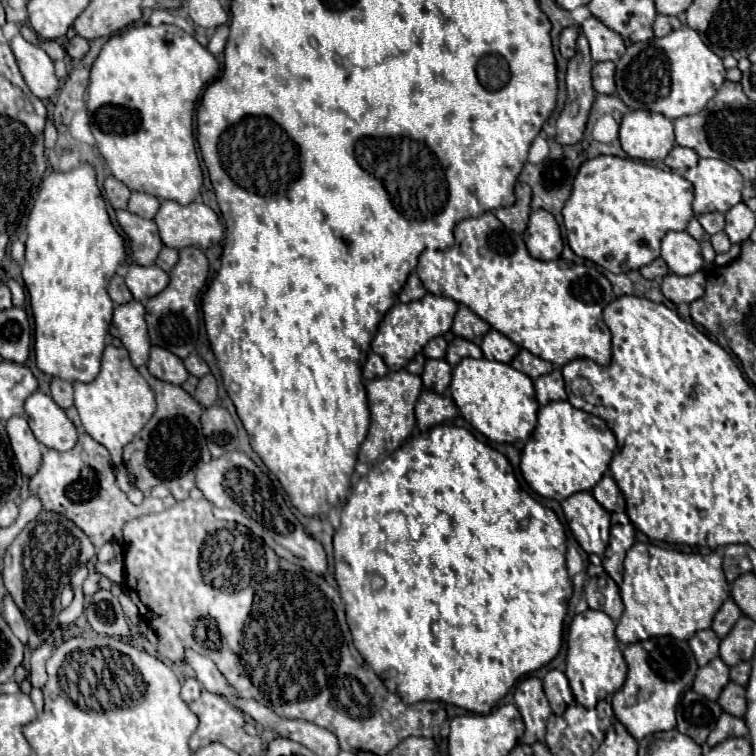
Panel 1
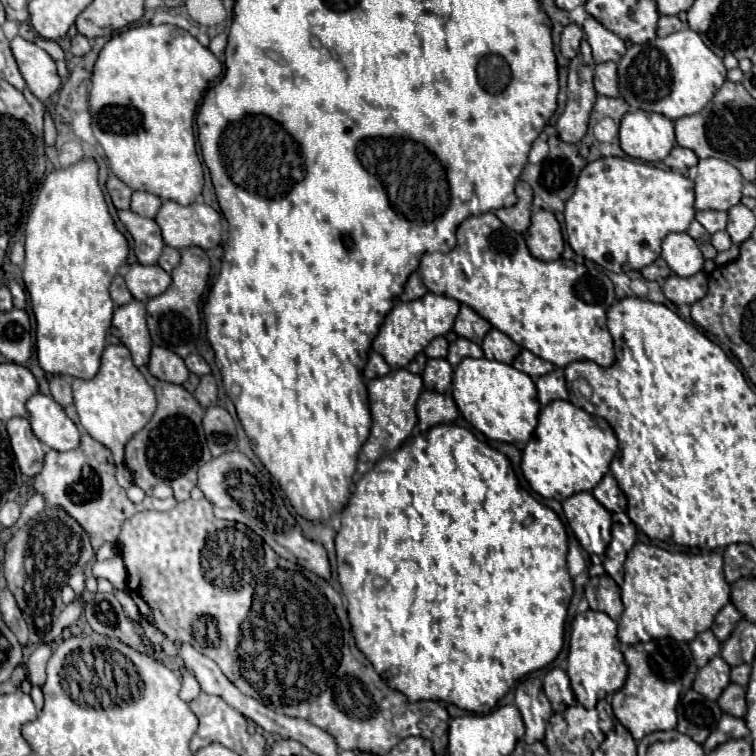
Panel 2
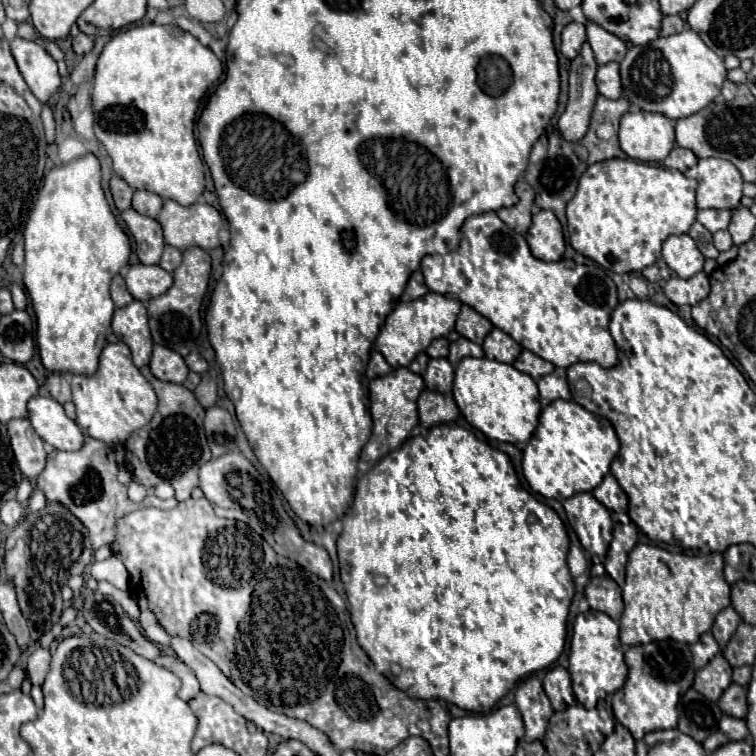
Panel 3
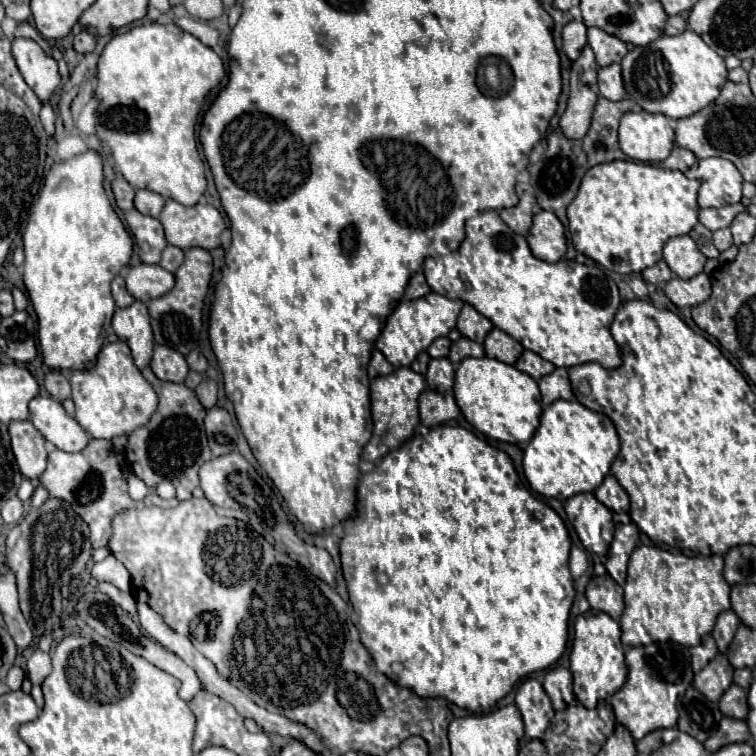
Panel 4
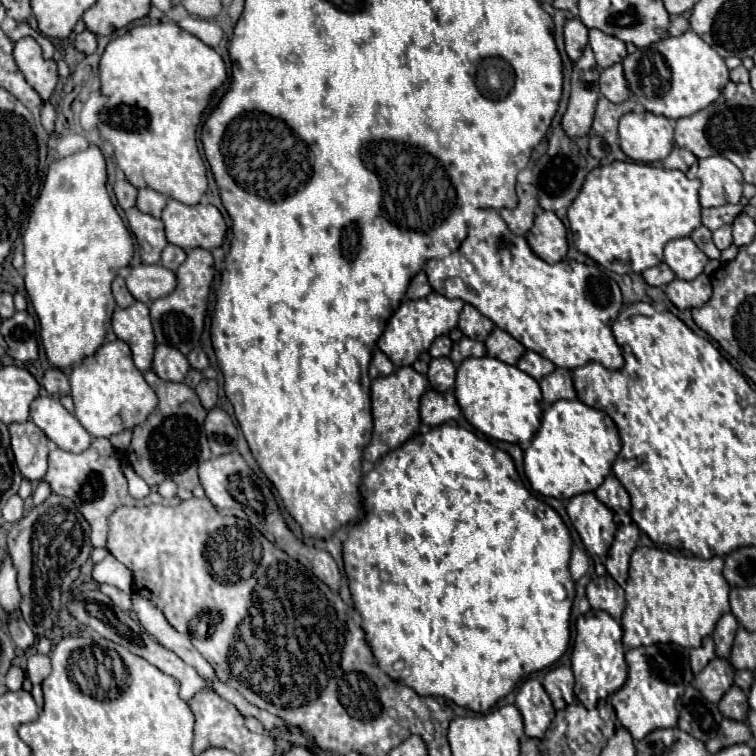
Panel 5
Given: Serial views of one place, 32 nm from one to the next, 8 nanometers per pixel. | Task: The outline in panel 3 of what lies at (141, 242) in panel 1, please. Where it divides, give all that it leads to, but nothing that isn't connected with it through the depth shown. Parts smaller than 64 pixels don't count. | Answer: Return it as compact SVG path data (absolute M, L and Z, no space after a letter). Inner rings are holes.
M124 210L122 220L128 226L136 242L136 254L142 264L158 264L162 250L164 250L164 236L162 228L154 218L142 216L136 210Z

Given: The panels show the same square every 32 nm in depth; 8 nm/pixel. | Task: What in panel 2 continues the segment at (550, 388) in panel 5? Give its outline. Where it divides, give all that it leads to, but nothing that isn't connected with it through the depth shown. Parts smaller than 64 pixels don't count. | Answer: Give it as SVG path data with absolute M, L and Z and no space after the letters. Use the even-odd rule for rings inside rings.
M556 368L550 374L544 374L536 380L538 388L538 400L542 406L546 406L552 400L568 400L568 390L566 390L566 380L562 368Z

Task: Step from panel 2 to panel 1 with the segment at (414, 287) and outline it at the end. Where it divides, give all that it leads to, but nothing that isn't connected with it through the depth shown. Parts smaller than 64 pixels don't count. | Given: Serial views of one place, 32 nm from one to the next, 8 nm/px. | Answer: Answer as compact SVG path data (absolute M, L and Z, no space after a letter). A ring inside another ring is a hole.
M412 272L412 274L408 276L408 280L406 280L406 284L404 284L398 300L400 300L400 302L412 302L412 300L420 300L424 294L426 294L426 290L424 290L420 278L416 276L416 272Z

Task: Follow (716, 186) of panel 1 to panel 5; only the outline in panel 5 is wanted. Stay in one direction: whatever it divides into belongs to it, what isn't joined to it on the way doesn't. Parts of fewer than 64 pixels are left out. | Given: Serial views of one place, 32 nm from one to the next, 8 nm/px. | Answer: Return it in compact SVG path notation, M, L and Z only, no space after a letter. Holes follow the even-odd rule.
M722 156L698 160L696 178L700 178L700 206L738 204L742 198L742 172Z

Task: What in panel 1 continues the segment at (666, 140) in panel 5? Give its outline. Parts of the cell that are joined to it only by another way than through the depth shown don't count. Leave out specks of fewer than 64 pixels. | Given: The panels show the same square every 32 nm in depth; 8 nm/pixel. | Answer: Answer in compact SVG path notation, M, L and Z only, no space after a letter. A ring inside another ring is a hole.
M634 110L620 122L622 150L638 160L664 160L674 148L672 120L658 112Z

